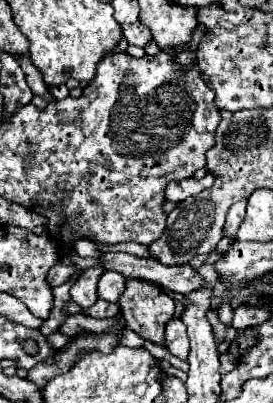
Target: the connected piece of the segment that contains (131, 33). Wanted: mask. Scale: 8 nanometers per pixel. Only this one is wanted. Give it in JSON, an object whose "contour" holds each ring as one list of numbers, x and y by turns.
{"contour":[[137,22,137,24,123,24,121,30,123,30,123,36,127,38,129,44,135,44,135,46,145,48,145,44,151,40,149,30,141,22]]}

